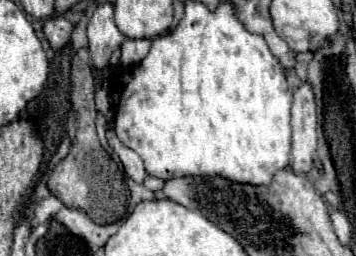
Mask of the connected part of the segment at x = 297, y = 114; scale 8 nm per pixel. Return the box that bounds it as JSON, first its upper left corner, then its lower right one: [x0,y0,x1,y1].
[291,82,317,174]

